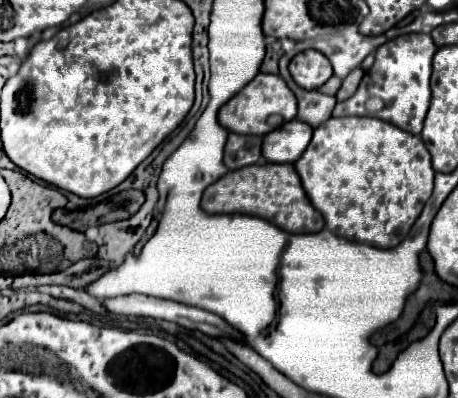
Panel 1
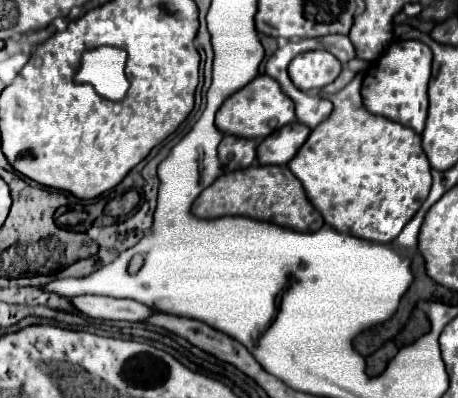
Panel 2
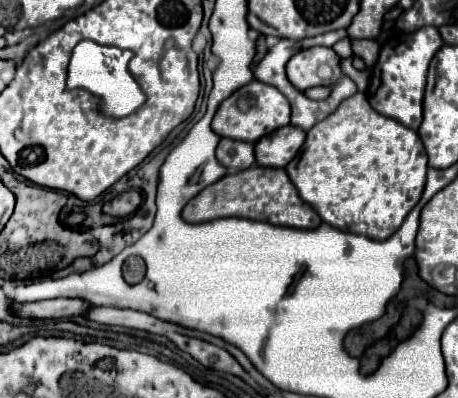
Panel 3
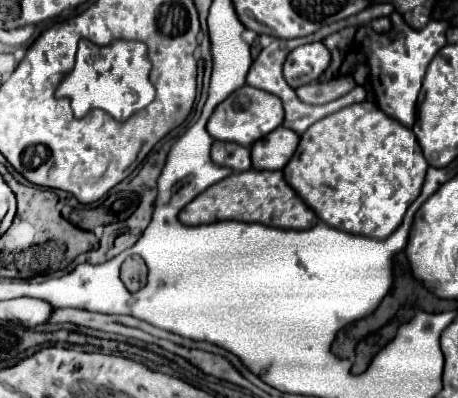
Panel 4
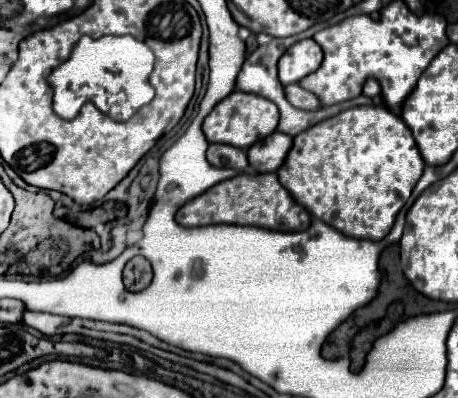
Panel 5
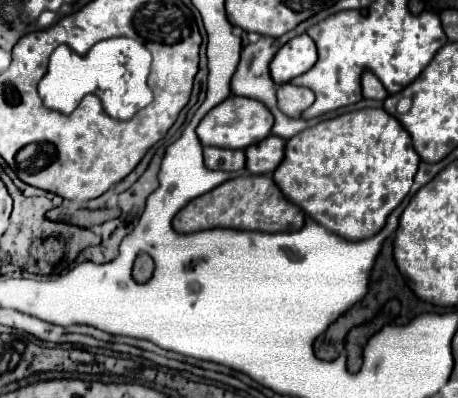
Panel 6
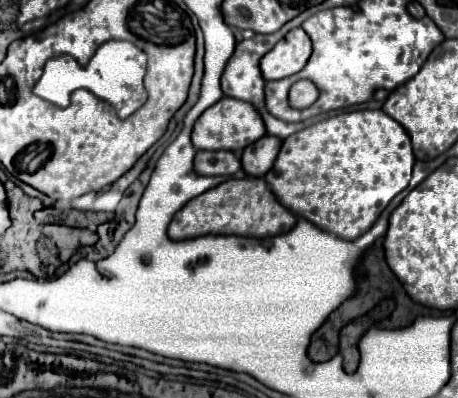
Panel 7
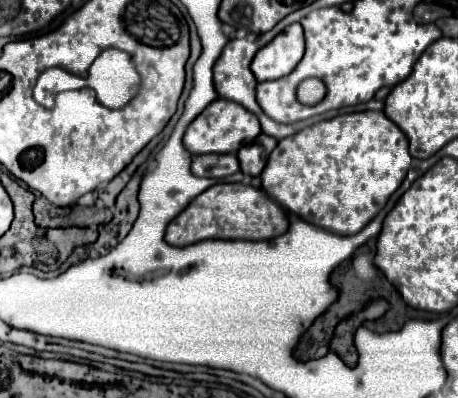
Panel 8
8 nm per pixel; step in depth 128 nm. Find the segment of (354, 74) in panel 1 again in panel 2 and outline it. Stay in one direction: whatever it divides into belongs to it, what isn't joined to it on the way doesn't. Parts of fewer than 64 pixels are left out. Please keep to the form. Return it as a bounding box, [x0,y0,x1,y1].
[288,74,432,244]

